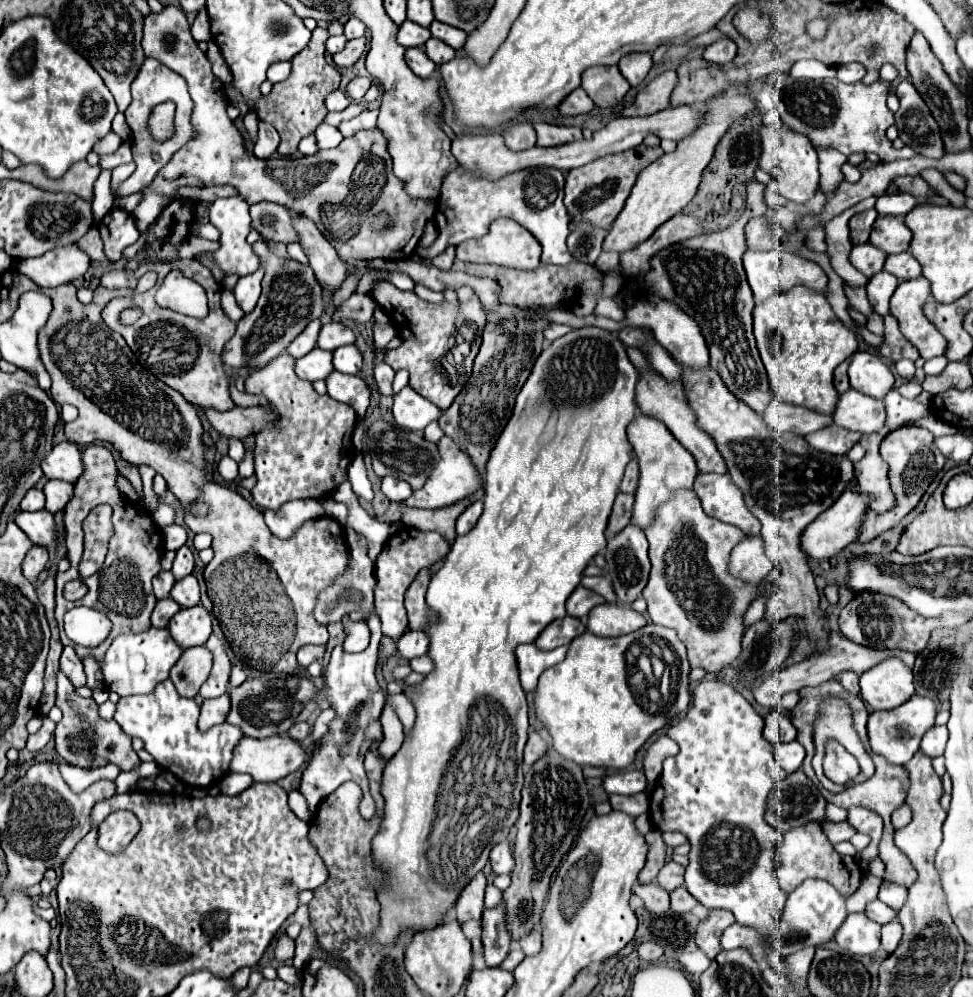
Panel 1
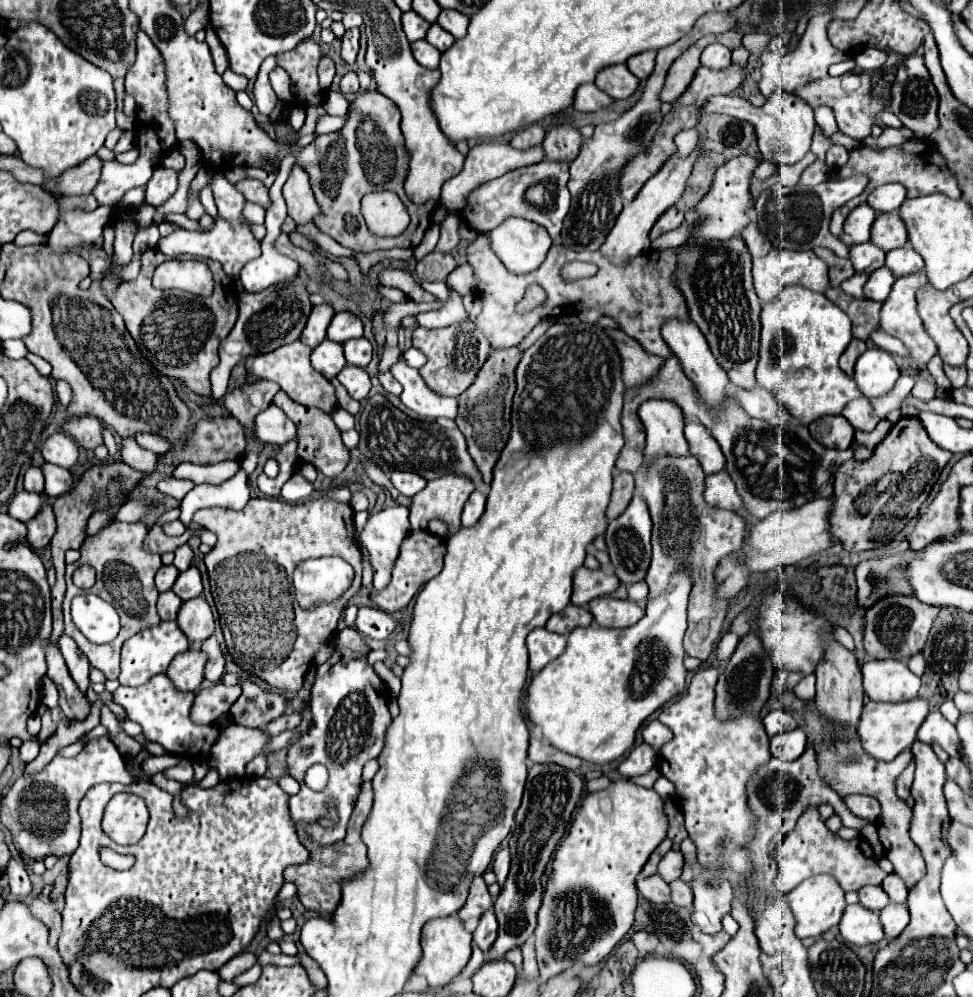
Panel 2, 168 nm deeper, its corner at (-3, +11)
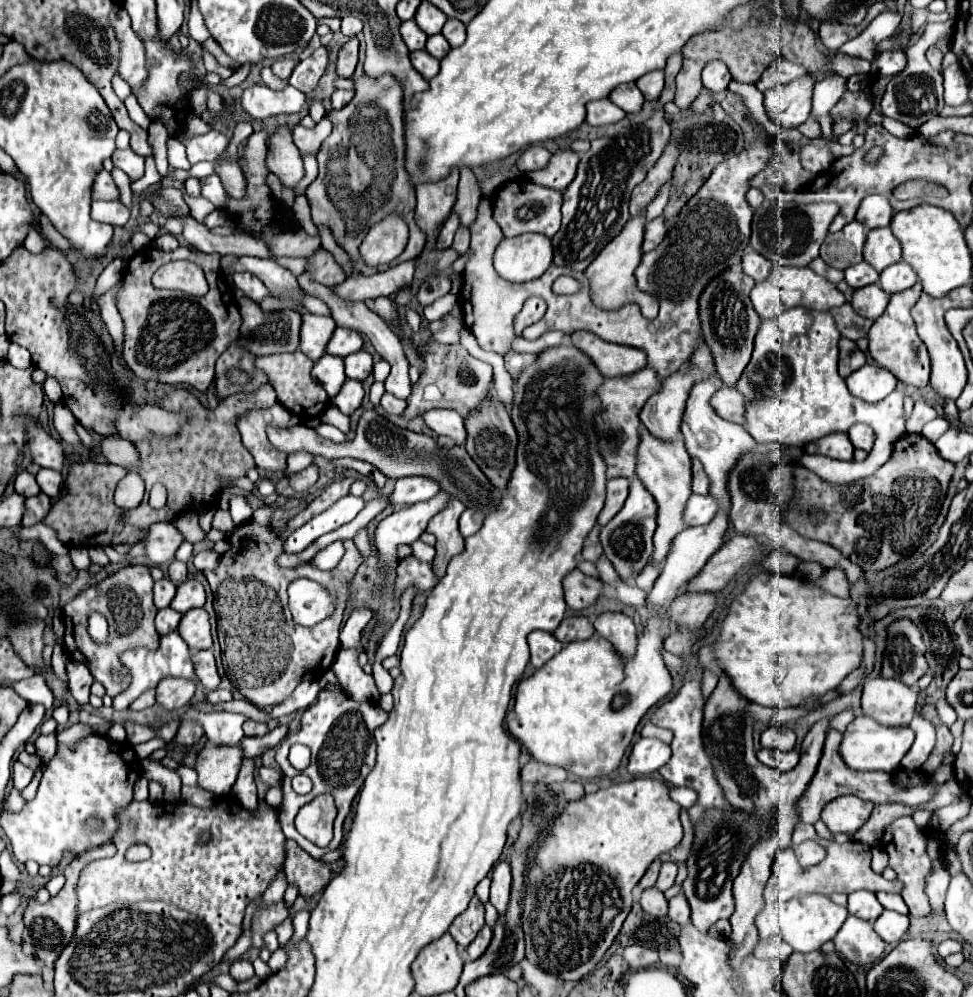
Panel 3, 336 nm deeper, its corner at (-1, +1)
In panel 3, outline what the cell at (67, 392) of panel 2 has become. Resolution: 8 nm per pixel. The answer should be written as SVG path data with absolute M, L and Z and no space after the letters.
M48 377L46 381L44 381L44 393L46 393L46 397L52 401L52 403L58 403L58 401L62 401L62 389L60 389L60 383L56 381L56 379L52 379L52 377Z

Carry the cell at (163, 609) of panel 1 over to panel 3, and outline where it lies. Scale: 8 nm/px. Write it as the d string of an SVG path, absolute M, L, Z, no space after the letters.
M170 607L160 609L158 615L156 615L156 631L158 631L160 635L166 635L166 633L174 631L174 629L178 627L178 623L180 623L180 617L182 617L182 615L180 615L178 611L170 609Z

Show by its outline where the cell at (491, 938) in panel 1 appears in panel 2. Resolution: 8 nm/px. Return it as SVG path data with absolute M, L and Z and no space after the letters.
M488 909L482 915L478 929L474 931L474 941L482 949L482 953L486 953L492 947L496 935L498 935L498 923L496 923L496 917L494 917L494 909Z

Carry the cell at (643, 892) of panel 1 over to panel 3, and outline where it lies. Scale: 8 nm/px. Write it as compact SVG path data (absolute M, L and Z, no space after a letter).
M656 887L642 891L640 897L640 905L646 913L654 915L654 917L664 917L668 913L668 899L664 897L662 891L658 891Z

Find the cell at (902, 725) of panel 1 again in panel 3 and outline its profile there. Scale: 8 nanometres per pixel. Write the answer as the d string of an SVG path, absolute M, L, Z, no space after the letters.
M862 715L862 717L856 717L844 731L844 741L840 745L840 753L842 753L842 759L846 761L846 765L852 769L892 773L898 769L900 759L908 753L912 743L914 743L914 731L910 727L886 727L886 725L878 723L876 719Z

